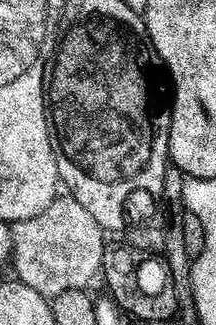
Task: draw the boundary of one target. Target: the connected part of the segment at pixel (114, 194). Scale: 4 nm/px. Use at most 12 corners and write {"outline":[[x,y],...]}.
{"outline":[[168,67],[150,68],[148,157],[137,172],[91,188],[87,210],[105,233],[129,227],[134,191],[156,201],[170,169]]}

